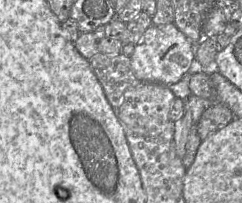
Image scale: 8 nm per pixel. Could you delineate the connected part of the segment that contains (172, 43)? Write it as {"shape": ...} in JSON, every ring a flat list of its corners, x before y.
{"shape":[[174,23,151,25,135,45,130,56,135,76,141,82,173,84,186,74,193,60,192,42,176,27]]}

